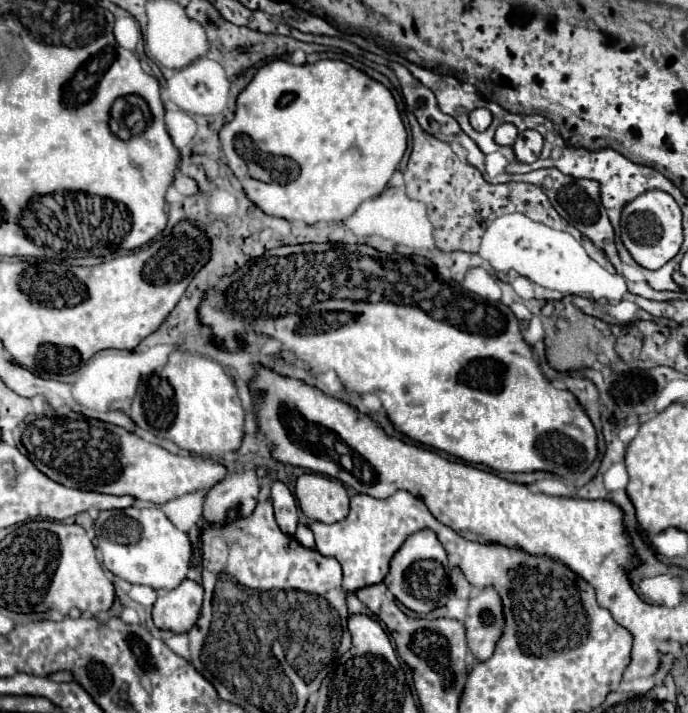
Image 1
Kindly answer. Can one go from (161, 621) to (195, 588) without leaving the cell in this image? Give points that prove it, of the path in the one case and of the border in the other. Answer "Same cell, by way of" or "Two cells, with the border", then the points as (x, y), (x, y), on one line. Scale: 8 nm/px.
Same cell, by way of (160, 607)

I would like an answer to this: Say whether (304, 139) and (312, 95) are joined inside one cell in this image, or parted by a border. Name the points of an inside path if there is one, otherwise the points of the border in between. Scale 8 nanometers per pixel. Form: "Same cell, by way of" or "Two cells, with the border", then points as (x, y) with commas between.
Same cell, by way of (310, 118)

